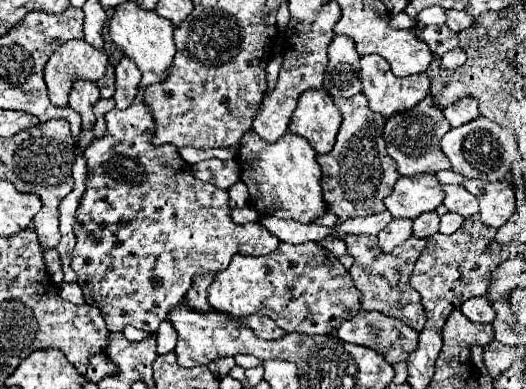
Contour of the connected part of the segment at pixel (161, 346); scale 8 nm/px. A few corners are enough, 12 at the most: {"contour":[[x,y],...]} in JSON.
{"contour":[[167,320],[161,322],[157,354],[175,350],[175,330]]}

